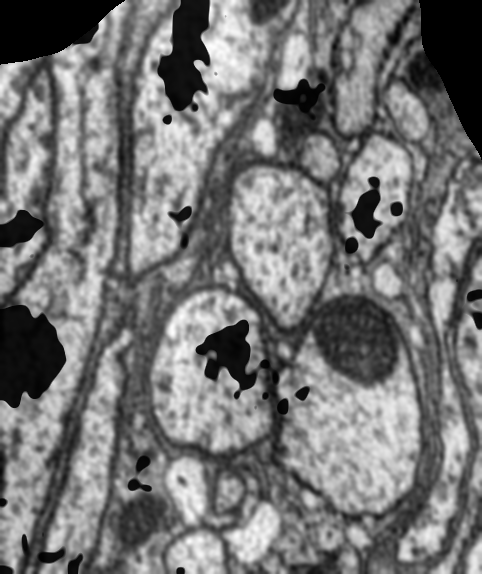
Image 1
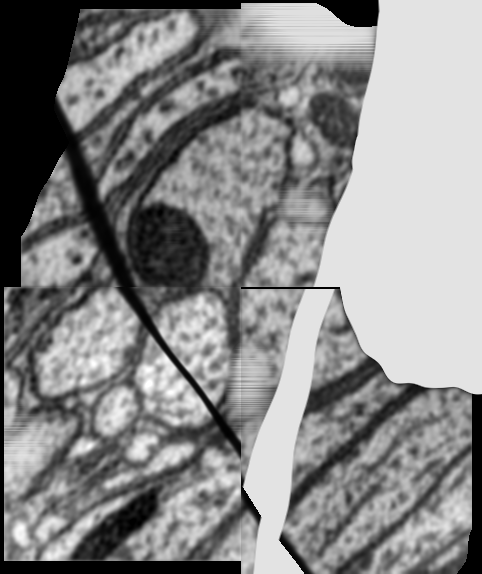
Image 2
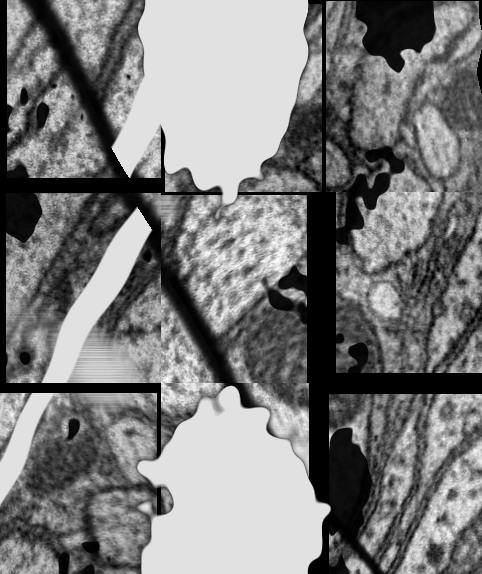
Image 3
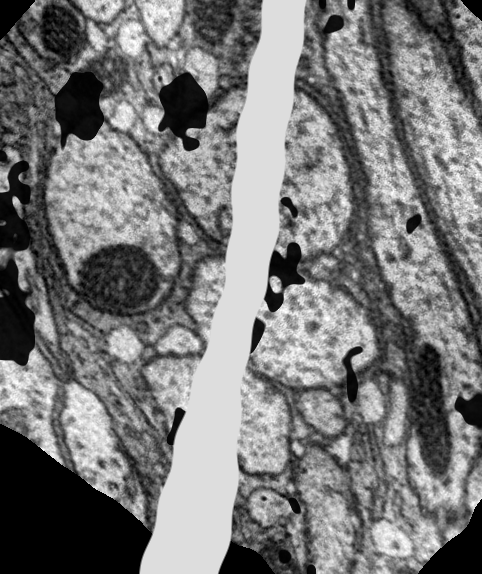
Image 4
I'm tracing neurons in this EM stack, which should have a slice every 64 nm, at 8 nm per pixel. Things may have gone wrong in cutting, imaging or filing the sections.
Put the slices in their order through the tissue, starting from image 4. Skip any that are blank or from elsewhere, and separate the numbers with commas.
4, 2, 3, 1

